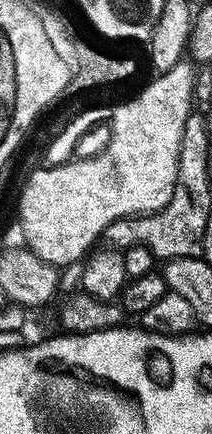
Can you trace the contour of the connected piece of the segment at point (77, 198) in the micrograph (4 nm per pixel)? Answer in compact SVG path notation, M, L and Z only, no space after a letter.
M184 58L180 62L176 62L172 70L159 73L156 77L153 77L154 80L150 81L143 88L140 96L128 102L124 102L120 106L115 105L110 121L112 132L108 142L109 147L106 152L96 155L95 158L86 158L84 160L78 160L79 158L76 158L57 167L41 166L42 168L31 172L22 190L20 204L18 206L20 212L20 226L25 238L23 241L31 252L36 253L38 257L43 258L43 260L49 264L63 268L74 261L82 260L93 249L94 245L92 244L97 240L98 236L100 238L105 233L108 225L114 220L122 220L124 217L128 216L146 215L150 212L158 212L164 205L168 204L172 198L172 194L175 192L175 182L178 180L179 148L183 138L184 122L187 121L194 106L192 105L192 94L196 82L194 67L196 67L195 63L191 59Z

